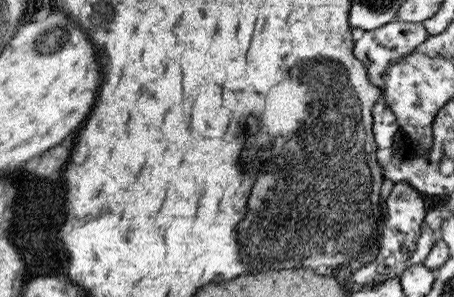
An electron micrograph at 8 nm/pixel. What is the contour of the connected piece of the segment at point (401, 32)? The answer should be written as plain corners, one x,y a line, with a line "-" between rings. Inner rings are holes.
394,20
385,24
382,28
376,30
368,30
364,32
364,36
354,44
354,57
363,62
367,68
368,79
370,83
376,87
384,89
383,77
385,72
397,60
404,55
412,54
412,51
420,44
423,44
428,38
428,33
424,29
423,22
402,22

